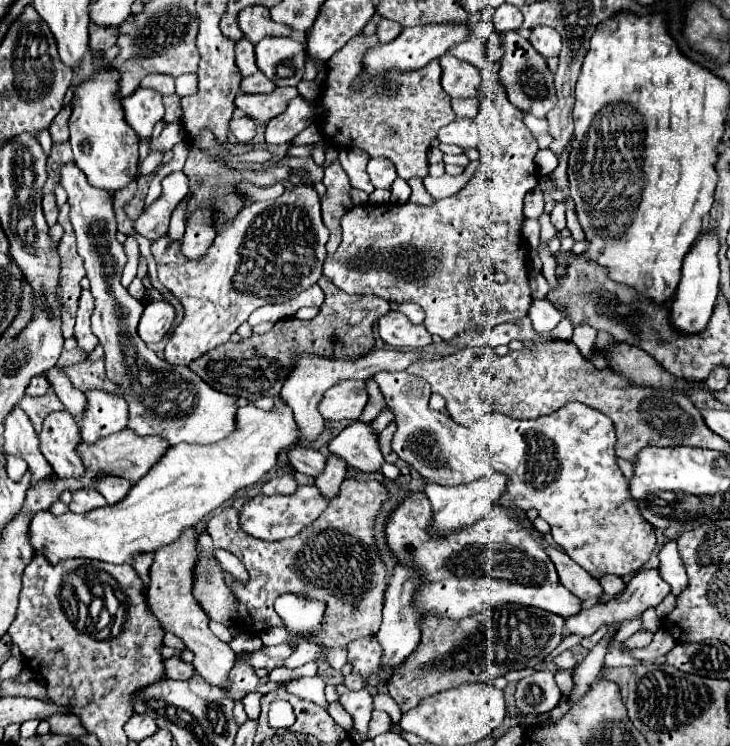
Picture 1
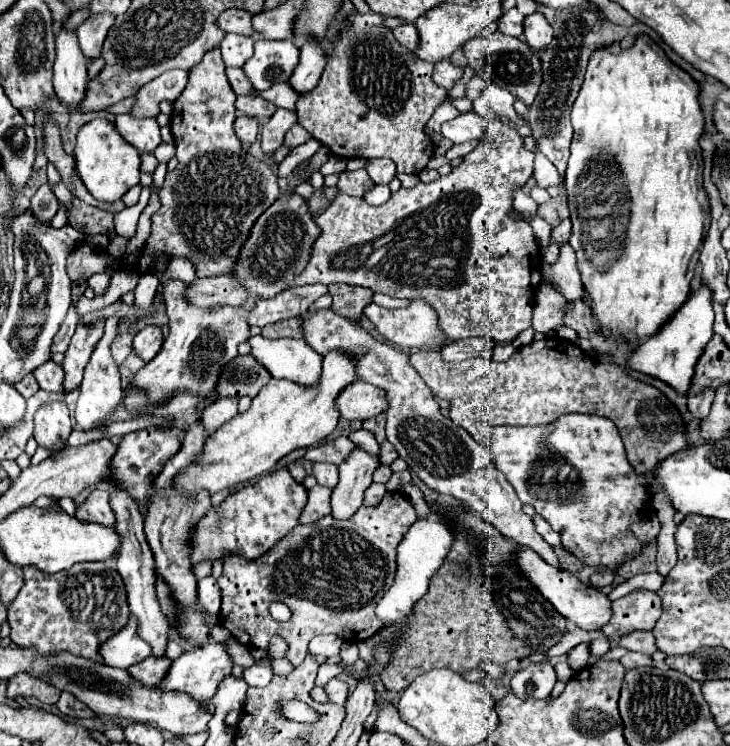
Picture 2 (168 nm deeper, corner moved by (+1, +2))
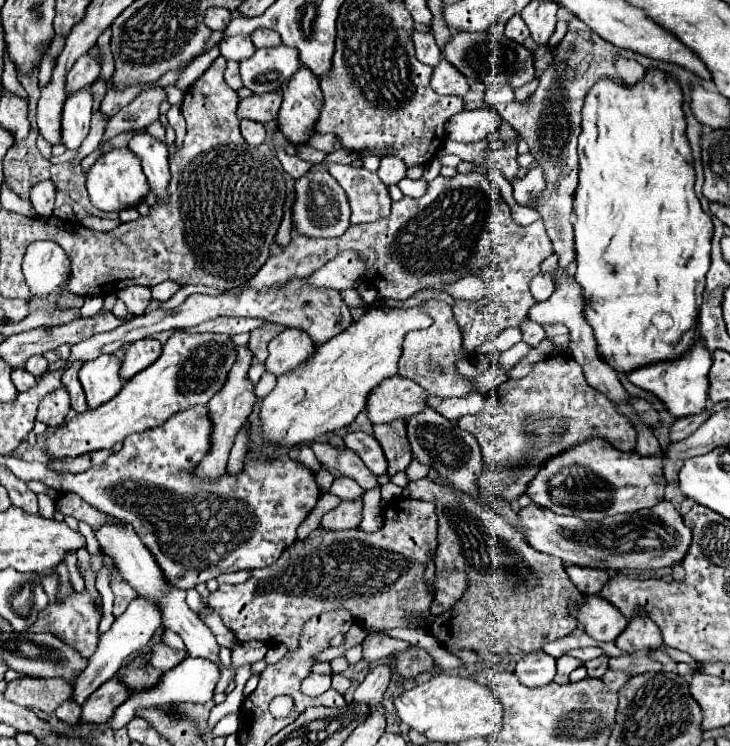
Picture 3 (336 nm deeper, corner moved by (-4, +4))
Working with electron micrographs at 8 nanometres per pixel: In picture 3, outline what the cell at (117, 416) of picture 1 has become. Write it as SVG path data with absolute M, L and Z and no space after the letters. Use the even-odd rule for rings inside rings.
M102 355L88 361L80 369L80 383L86 391L88 407L94 409L110 401L122 389L122 379L118 375L120 361L114 355Z

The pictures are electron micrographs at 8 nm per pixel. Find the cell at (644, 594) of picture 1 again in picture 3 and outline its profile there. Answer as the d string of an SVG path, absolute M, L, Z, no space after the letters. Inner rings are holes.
M636 615L634 621L630 621L624 633L616 639L616 647L626 653L654 651L662 645L664 641L660 637L660 629L646 615Z

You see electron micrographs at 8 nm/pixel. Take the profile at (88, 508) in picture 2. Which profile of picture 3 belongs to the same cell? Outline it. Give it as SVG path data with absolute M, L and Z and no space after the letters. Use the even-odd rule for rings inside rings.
M120 523L120 525L102 525L98 531L96 531L96 539L102 547L102 551L114 559L120 575L142 595L142 597L148 597L152 601L156 601L162 609L162 623L176 631L184 645L186 645L186 651L190 657L202 657L202 659L208 659L208 661L214 661L220 665L220 669L224 669L224 665L220 663L220 657L218 657L218 651L220 651L220 645L216 643L212 631L198 619L198 615L186 605L186 593L182 593L180 589L172 587L160 567L156 565L152 553L146 549L146 545L140 541L140 537L136 535L136 531L132 529L132 525L128 523Z

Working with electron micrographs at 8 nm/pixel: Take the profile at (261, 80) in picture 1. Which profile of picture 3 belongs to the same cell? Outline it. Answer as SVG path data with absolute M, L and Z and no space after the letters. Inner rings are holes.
M228 61L224 79L226 79L228 87L232 87L234 91L238 91L238 89L242 87L242 81L240 81L240 75L238 75L238 63L236 63L236 61Z

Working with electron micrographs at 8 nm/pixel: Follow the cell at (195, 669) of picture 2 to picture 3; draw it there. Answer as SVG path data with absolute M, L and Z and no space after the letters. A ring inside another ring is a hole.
M186 657L180 665L176 665L174 669L166 671L160 679L160 683L154 687L154 689L148 689L144 693L138 693L136 697L128 697L126 703L122 703L112 721L110 721L110 727L112 729L122 729L136 713L138 707L150 707L150 705L166 705L166 703L182 703L182 701L188 701L188 703L204 703L204 701L210 701L212 695L214 695L214 687L220 679L220 669L218 665L214 665L212 661L208 659L192 659L192 657Z

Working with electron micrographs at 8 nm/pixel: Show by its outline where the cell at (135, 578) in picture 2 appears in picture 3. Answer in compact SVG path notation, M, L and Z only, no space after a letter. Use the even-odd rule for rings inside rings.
M162 641L154 647L154 657L150 661L152 667L160 669L160 671L170 671L174 669L182 659L186 657L186 651L176 651L176 649L170 649L166 645L162 645Z

